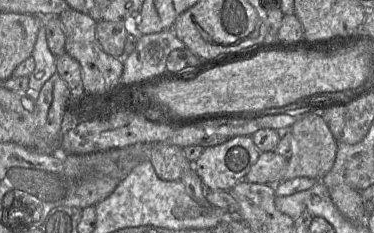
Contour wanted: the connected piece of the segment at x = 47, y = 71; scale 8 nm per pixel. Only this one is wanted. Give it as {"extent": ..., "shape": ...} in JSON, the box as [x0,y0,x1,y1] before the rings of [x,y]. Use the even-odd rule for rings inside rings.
{"extent":[25,19,56,106],"shape":[[[43,19],[43,24],[41,25],[36,42],[33,48],[32,57],[35,61],[35,68],[33,72],[28,76],[29,77],[29,88],[25,91],[26,94],[35,100],[35,106],[36,101],[39,97],[39,91],[43,87],[44,83],[54,74],[56,73],[56,56],[50,51],[46,39],[46,30],[45,30],[45,24]]]}

